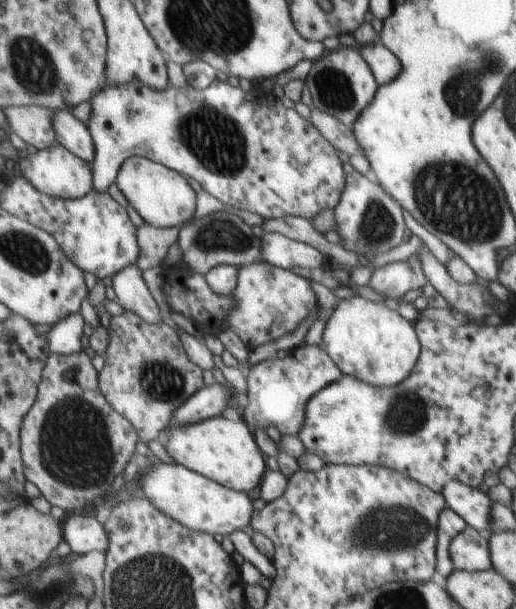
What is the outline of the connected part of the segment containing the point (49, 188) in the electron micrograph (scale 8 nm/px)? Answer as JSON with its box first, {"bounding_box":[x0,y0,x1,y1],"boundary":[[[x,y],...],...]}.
{"bounding_box":[18,143,95,199],"boundary":[[[54,143],[48,148],[30,153],[18,160],[20,171],[43,193],[63,199],[77,199],[94,190],[95,172],[93,164],[66,148],[62,143]]]}

